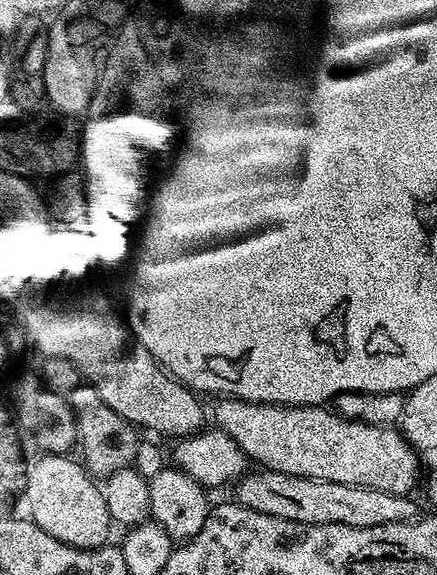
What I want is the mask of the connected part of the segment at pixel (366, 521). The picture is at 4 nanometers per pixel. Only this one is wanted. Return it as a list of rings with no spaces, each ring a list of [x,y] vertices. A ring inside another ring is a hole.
[[[255,470],[244,475],[234,485],[234,499],[249,510],[269,514],[273,518],[285,518],[302,524],[340,524],[364,528],[385,526],[402,520],[413,520],[420,515],[419,508],[410,495],[385,494],[381,490],[369,490],[361,486],[345,486],[341,482],[325,482],[317,478],[301,478],[270,470]]]

